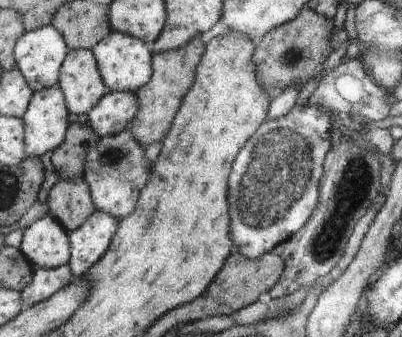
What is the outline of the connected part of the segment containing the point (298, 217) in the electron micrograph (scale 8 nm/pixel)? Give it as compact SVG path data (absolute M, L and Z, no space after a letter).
M294 105L286 115L276 119L266 119L238 151L230 181L228 181L228 205L230 205L230 235L232 245L240 255L248 259L258 259L260 255L270 252L276 245L288 241L296 231L300 231L310 219L312 211L318 205L320 178L323 177L322 165L326 153L334 146L339 126L333 121L326 109L318 105Z

